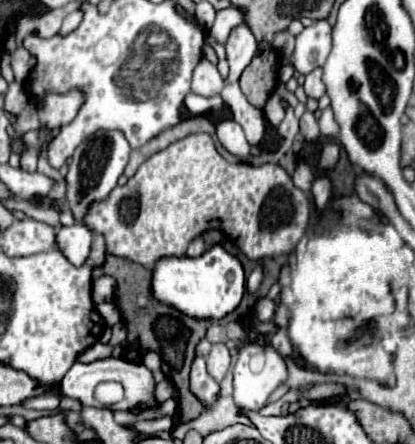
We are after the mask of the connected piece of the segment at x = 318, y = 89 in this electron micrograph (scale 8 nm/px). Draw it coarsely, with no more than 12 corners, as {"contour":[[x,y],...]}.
{"contour":[[321,68],[305,76],[303,90],[317,98],[325,94]]}

